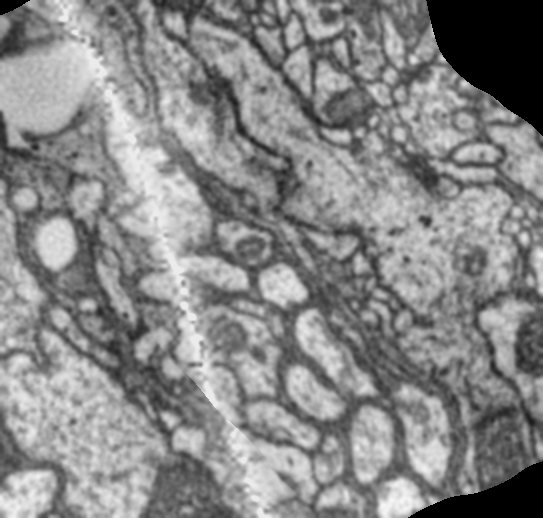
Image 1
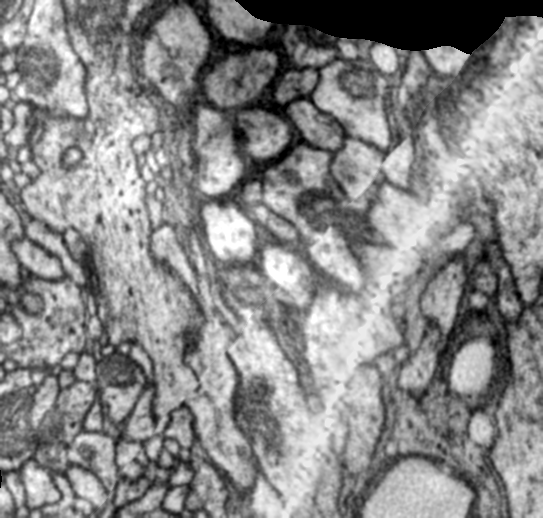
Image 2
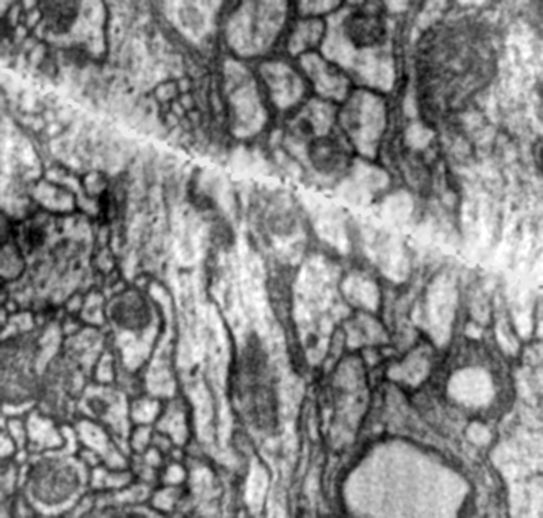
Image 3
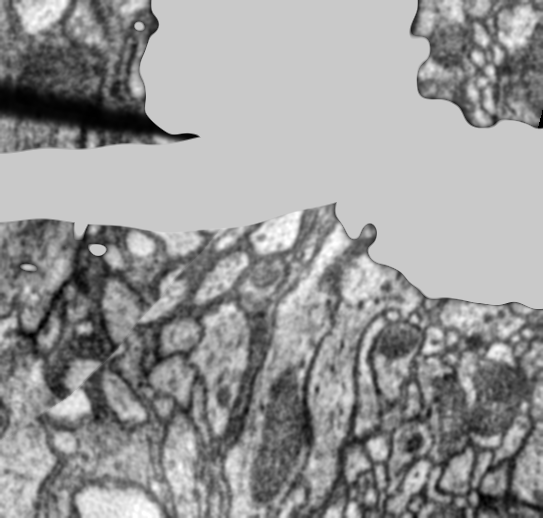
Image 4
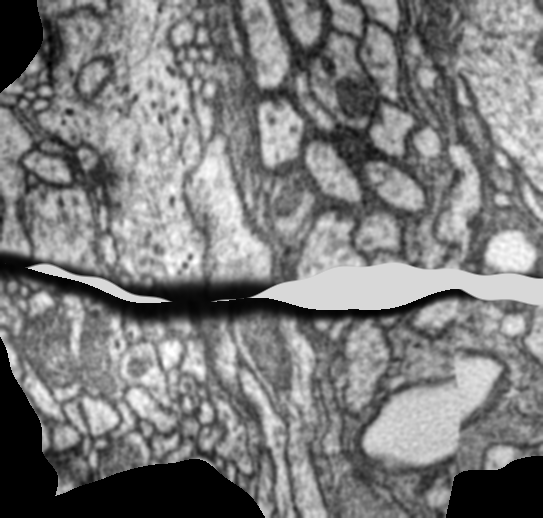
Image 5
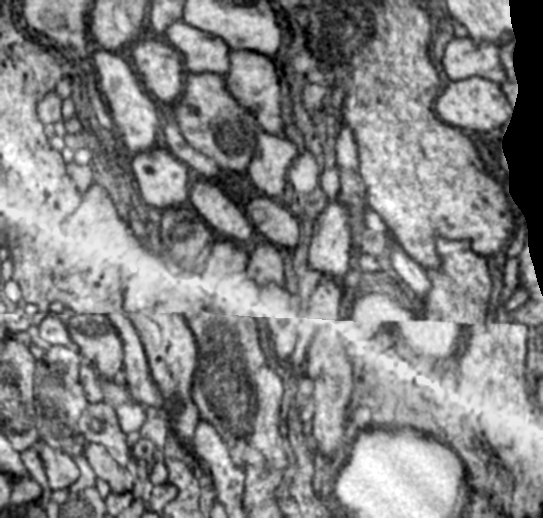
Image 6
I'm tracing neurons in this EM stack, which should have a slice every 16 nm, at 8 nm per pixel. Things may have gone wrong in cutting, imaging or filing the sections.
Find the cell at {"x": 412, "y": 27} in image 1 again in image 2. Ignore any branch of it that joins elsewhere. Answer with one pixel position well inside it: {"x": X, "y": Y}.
{"x": 16, "y": 415}

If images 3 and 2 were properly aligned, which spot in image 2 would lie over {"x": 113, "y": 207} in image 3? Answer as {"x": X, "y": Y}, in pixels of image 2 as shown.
{"x": 95, "y": 274}

